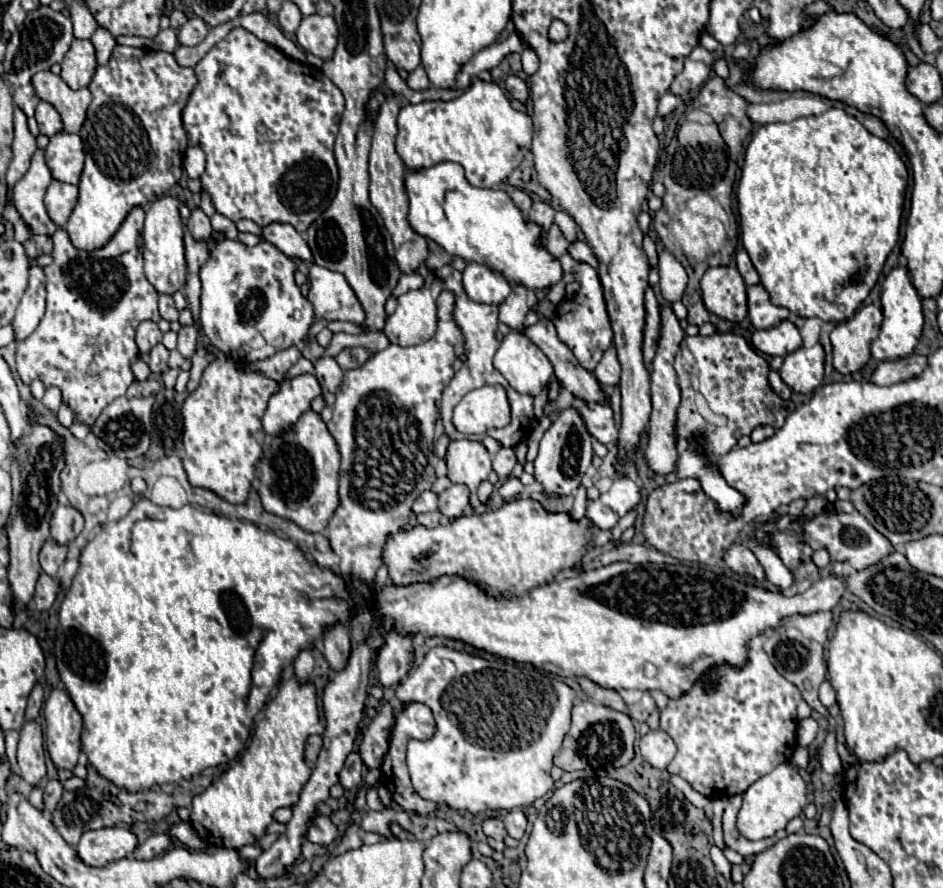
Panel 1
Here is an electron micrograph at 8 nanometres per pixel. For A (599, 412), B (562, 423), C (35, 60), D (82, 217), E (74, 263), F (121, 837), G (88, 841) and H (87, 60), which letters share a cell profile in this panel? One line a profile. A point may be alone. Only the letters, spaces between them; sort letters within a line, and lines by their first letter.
A
B
C
D
E
F G
H

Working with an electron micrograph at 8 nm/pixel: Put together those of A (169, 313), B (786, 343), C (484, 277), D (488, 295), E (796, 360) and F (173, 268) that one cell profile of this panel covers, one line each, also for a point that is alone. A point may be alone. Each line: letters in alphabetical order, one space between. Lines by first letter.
A
B
C D
E
F

